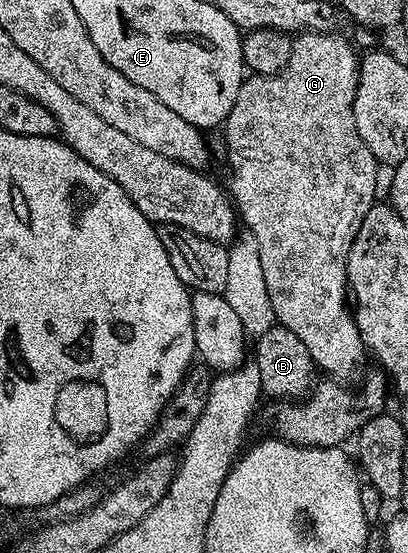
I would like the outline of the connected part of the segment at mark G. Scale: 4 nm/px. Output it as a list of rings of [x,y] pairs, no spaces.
[[[306,31],[298,34],[293,39],[293,48],[291,55],[287,57],[285,68],[274,75],[255,75],[250,74],[245,82],[241,84],[239,89],[239,97],[235,97],[235,105],[231,109],[231,113],[226,117],[223,124],[223,132],[225,131],[225,147],[229,150],[229,167],[233,170],[233,191],[231,187],[231,198],[235,204],[235,210],[239,216],[240,222],[249,226],[248,234],[257,242],[259,249],[259,265],[263,265],[263,281],[267,281],[267,297],[271,297],[271,309],[273,310],[273,318],[280,326],[291,329],[291,333],[295,333],[295,337],[299,337],[299,341],[303,341],[303,345],[307,345],[307,353],[311,353],[314,364],[318,368],[321,367],[326,371],[326,376],[332,377],[337,381],[349,381],[349,378],[356,373],[361,367],[361,358],[366,358],[367,352],[365,342],[361,340],[361,334],[357,328],[357,323],[353,320],[350,304],[347,302],[347,288],[349,286],[349,278],[347,277],[347,261],[351,253],[351,245],[355,241],[355,237],[359,233],[359,225],[363,225],[363,217],[367,217],[367,213],[372,209],[377,199],[375,189],[375,177],[378,169],[377,158],[371,153],[371,149],[367,149],[367,145],[363,145],[363,137],[359,137],[359,129],[355,129],[355,113],[353,112],[353,101],[355,99],[355,89],[357,88],[357,68],[359,66],[358,52],[353,52],[353,47],[341,35],[333,35],[329,31]]]

